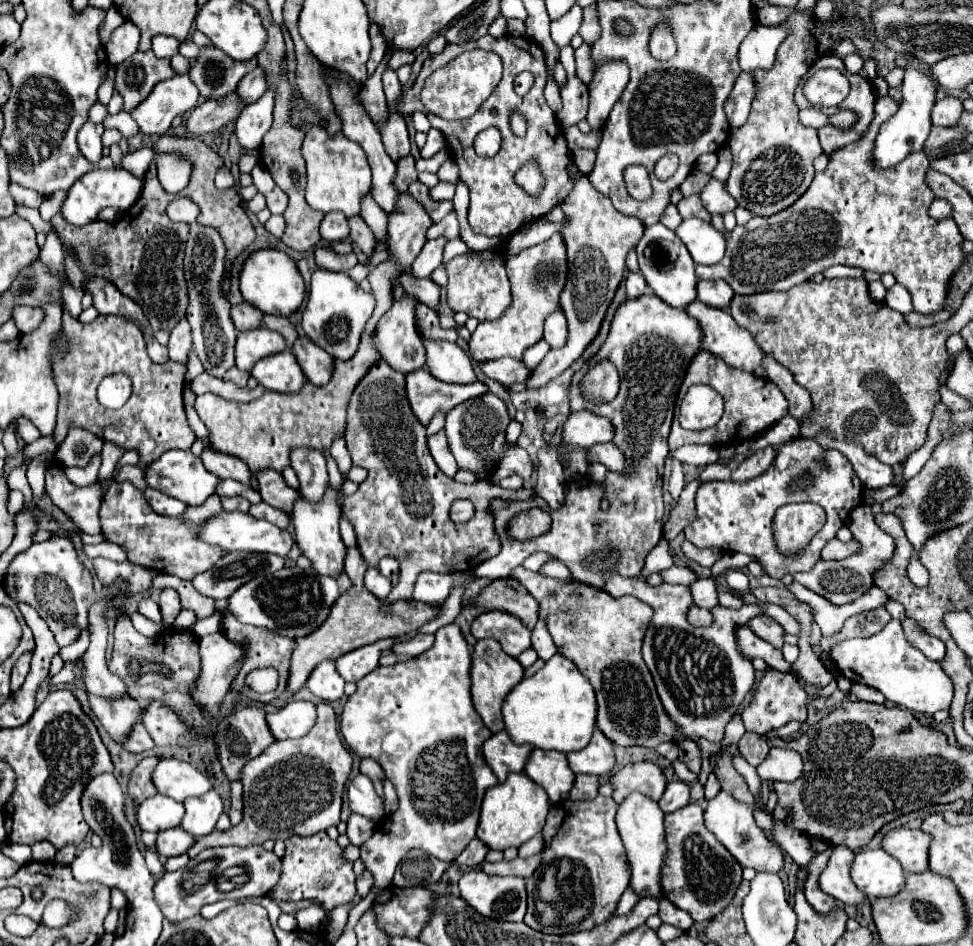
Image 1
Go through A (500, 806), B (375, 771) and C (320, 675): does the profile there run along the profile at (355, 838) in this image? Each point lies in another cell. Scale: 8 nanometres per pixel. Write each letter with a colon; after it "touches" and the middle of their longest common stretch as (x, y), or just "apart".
A: apart
B: apart
C: apart

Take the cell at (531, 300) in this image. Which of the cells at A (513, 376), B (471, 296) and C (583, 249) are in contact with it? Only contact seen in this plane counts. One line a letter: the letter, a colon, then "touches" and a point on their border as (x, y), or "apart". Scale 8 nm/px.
A: touches (501, 357)
B: touches (510, 295)
C: touches (566, 266)

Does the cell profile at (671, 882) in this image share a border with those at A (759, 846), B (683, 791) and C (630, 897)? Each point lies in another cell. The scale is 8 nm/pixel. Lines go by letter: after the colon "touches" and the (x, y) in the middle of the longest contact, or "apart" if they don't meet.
A: touches (719, 840)
B: touches (677, 809)
C: apart

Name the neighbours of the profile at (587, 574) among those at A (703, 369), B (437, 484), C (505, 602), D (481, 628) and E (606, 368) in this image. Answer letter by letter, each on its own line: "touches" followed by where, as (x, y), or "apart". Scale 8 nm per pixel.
A: touches (676, 399)
B: touches (499, 550)
C: touches (500, 578)
D: apart
E: touches (618, 375)

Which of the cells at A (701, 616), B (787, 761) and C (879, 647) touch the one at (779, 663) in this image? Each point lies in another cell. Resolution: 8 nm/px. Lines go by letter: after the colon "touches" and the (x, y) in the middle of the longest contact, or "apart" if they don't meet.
A: apart
B: apart
C: apart

